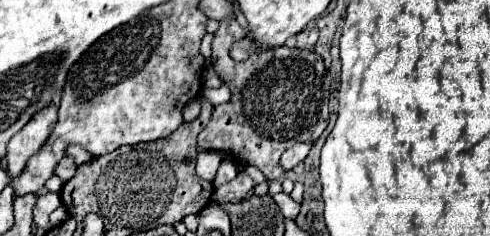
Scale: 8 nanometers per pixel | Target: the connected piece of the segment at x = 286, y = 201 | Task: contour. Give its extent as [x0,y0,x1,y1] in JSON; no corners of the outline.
[272,191,300,219]

